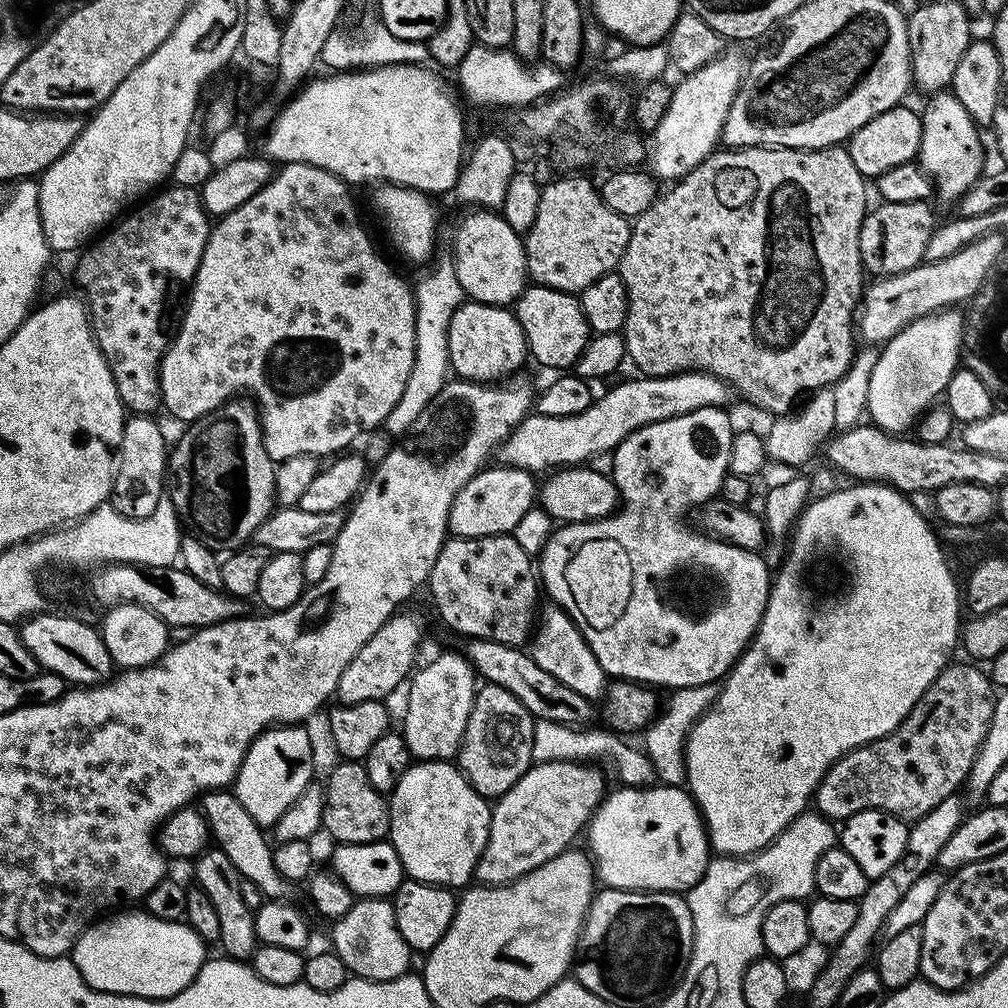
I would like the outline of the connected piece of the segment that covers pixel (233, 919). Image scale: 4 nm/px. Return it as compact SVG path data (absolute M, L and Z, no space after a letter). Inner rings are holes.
M212 846L195 857L196 880L198 887L205 892L206 898L213 904L214 912L218 916L218 923L221 926L219 947L224 947L223 955L234 960L251 961L252 955L256 953L258 941L256 939L256 918L246 903L242 900L239 890L241 874L226 858L222 849Z

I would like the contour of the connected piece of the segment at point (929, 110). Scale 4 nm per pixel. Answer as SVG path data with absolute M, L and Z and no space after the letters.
M937 92L919 113L922 126L918 164L934 181L934 192L944 200L955 201L975 180L979 180L984 168L984 144L980 141L981 129L966 114L962 102L951 92Z

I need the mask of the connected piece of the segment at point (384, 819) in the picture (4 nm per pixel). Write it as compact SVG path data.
M341 761L330 774L328 784L325 785L325 803L322 816L322 828L328 832L335 843L364 845L385 839L389 830L388 800L381 792L370 786L363 763L357 761Z

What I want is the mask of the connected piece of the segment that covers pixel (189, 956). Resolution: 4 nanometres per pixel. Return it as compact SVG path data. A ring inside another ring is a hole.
M120 910L97 919L77 938L70 959L78 966L84 981L95 992L143 996L146 1000L164 1000L186 990L204 965L205 940L187 922L163 920L147 910L128 911L132 910Z

